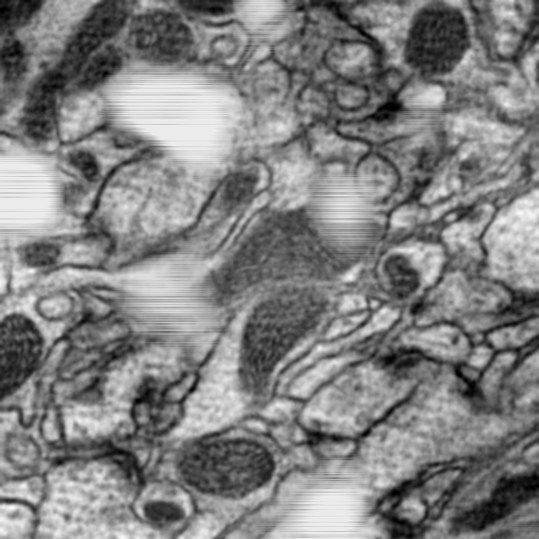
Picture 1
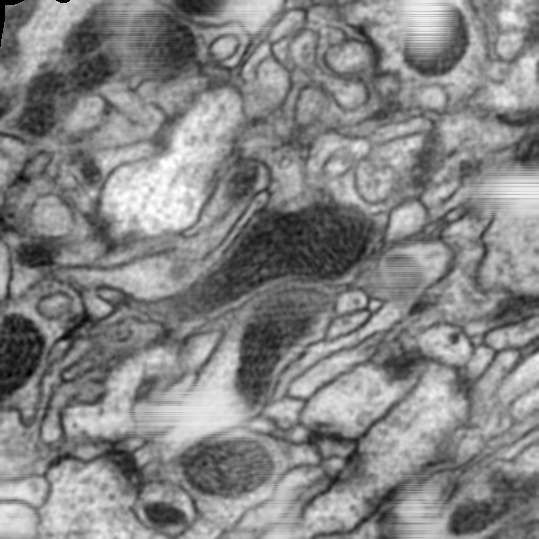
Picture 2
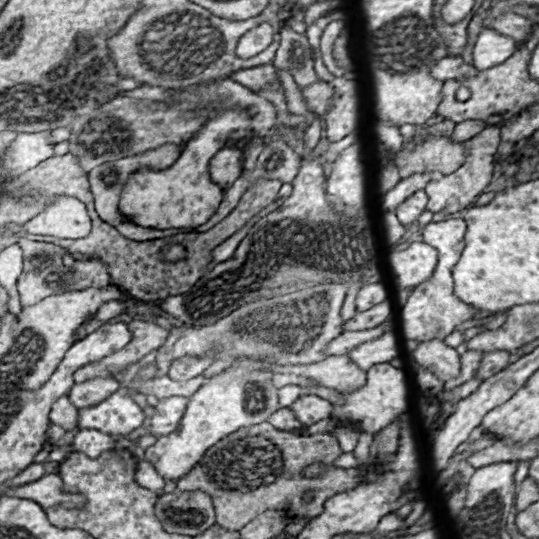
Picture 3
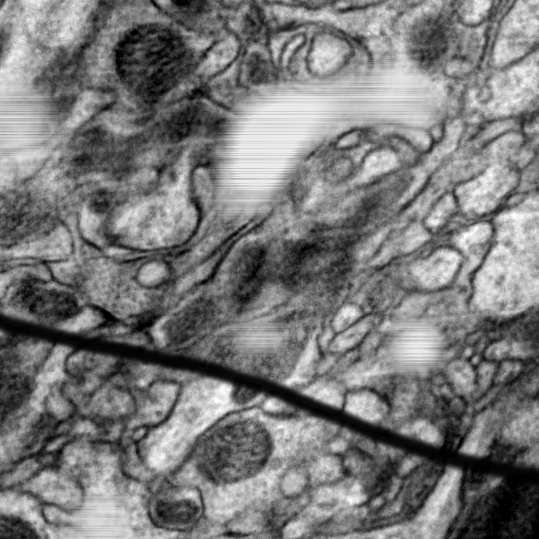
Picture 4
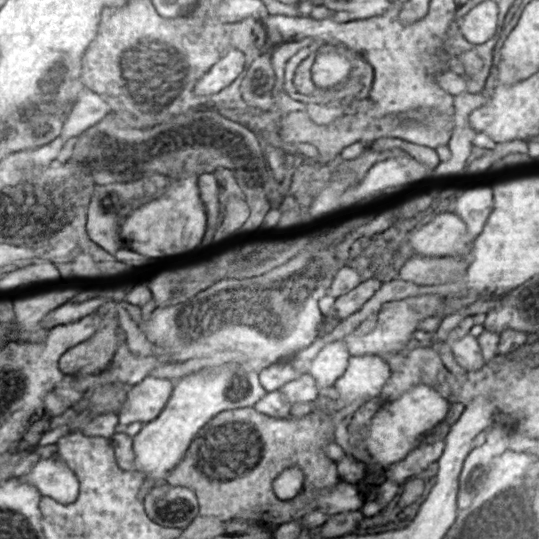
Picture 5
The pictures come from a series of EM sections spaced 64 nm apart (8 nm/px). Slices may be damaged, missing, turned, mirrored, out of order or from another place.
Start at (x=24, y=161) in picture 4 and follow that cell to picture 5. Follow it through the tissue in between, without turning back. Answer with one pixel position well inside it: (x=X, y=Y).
(x=52, y=151)

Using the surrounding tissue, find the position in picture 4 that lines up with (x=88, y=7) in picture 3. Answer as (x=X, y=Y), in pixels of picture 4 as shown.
(x=73, y=16)

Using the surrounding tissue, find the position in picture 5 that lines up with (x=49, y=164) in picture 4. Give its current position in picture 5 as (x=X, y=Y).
(x=55, y=164)

